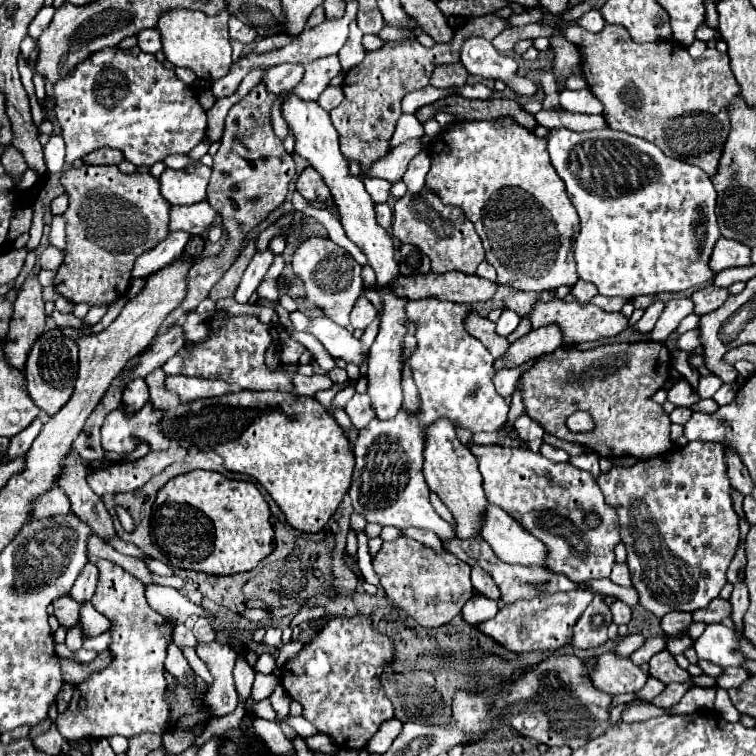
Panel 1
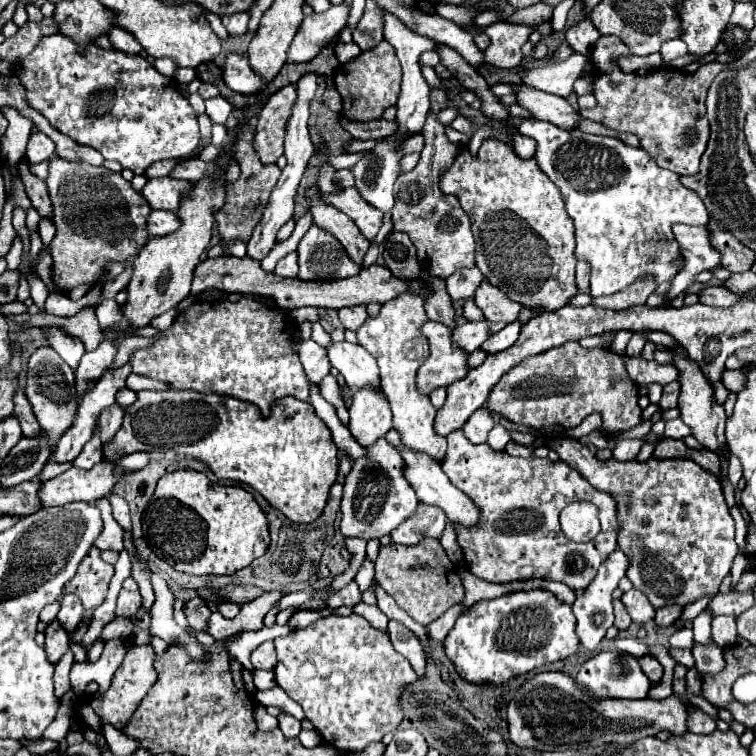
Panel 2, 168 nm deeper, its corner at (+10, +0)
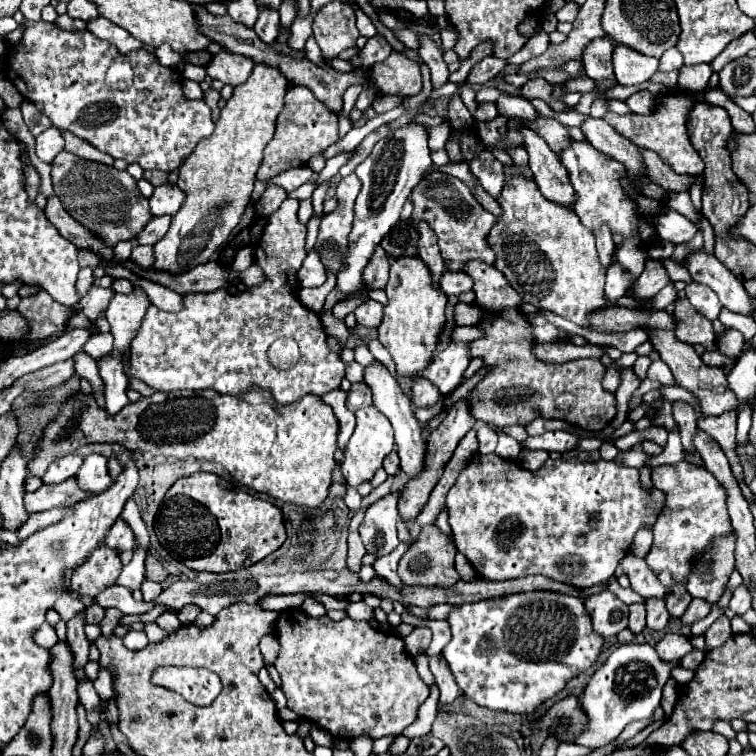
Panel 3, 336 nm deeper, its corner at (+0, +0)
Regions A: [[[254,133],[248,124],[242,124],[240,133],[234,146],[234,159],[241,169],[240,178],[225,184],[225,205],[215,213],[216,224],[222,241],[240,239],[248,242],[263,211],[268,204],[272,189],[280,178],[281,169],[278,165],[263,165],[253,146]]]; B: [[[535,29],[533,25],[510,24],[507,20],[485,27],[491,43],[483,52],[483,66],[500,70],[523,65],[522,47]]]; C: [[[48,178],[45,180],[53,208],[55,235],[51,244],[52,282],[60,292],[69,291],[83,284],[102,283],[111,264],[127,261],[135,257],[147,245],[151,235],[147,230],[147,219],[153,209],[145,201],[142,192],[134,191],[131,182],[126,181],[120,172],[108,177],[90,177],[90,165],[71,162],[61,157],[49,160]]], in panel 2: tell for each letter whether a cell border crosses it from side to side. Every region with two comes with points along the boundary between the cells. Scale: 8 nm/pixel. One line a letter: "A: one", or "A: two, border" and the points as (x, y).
A: one
B: one
C: one

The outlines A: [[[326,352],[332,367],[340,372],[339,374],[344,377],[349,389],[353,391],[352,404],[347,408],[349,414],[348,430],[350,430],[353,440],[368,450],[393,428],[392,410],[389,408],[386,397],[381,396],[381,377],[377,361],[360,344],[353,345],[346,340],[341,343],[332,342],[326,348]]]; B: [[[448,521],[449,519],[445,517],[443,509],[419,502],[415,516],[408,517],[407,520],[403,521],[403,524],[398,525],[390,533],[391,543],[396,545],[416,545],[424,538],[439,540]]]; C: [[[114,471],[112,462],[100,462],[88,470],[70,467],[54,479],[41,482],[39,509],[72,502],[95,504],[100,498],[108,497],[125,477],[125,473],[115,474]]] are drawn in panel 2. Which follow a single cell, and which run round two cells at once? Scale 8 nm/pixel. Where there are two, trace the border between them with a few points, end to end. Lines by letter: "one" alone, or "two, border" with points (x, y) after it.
A: two, border (380, 391), (376, 388), (364, 386), (353, 392)
B: one
C: one

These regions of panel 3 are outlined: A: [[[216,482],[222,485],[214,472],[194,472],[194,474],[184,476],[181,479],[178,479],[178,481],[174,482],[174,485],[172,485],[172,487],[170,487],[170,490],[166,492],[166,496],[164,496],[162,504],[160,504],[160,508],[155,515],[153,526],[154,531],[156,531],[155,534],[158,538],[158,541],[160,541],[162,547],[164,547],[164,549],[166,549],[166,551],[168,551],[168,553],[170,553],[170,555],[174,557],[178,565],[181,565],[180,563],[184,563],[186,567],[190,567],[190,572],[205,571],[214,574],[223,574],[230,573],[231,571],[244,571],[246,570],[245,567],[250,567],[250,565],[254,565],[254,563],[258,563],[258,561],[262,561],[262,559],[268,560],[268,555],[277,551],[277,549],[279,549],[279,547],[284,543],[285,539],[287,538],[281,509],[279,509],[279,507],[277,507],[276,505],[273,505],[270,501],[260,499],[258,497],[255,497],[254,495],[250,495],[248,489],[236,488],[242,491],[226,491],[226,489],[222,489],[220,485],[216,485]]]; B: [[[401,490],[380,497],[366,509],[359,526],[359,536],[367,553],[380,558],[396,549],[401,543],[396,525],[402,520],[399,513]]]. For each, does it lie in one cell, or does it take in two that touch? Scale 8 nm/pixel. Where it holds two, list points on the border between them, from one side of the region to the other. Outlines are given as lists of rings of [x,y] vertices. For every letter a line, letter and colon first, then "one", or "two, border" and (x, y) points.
A: one
B: one

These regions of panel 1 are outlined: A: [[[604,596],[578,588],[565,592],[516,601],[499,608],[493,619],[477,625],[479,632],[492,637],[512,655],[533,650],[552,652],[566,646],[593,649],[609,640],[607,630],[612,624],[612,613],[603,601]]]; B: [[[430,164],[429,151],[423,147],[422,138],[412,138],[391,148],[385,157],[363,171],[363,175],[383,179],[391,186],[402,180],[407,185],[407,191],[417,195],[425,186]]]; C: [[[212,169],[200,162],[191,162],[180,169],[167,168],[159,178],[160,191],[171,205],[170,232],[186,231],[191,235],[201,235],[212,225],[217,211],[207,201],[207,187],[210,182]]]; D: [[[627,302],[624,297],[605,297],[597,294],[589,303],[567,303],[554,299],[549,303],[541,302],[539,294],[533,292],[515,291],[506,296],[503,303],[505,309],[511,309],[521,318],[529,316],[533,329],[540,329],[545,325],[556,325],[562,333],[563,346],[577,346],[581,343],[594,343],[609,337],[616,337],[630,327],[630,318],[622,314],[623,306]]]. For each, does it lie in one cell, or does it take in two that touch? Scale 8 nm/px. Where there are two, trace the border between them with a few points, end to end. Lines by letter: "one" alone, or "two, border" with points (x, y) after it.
A: two, border (594, 594), (573, 624), (568, 638), (569, 645)
B: two, border (425, 149), (420, 150), (409, 161), (401, 176), (402, 179)
C: two, border (206, 200), (200, 200), (192, 204), (171, 206)
D: two, border (589, 303), (592, 302), (604, 310), (621, 311)

